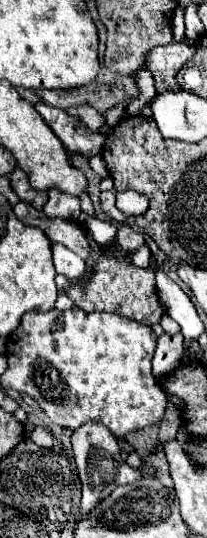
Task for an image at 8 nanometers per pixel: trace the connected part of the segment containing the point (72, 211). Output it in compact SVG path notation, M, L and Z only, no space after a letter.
M49 188L49 202L45 204L43 212L49 216L49 218L67 218L71 222L75 222L81 214L81 208L79 208L79 198L77 196L71 196L71 194L65 194L61 190L55 190L55 188Z

